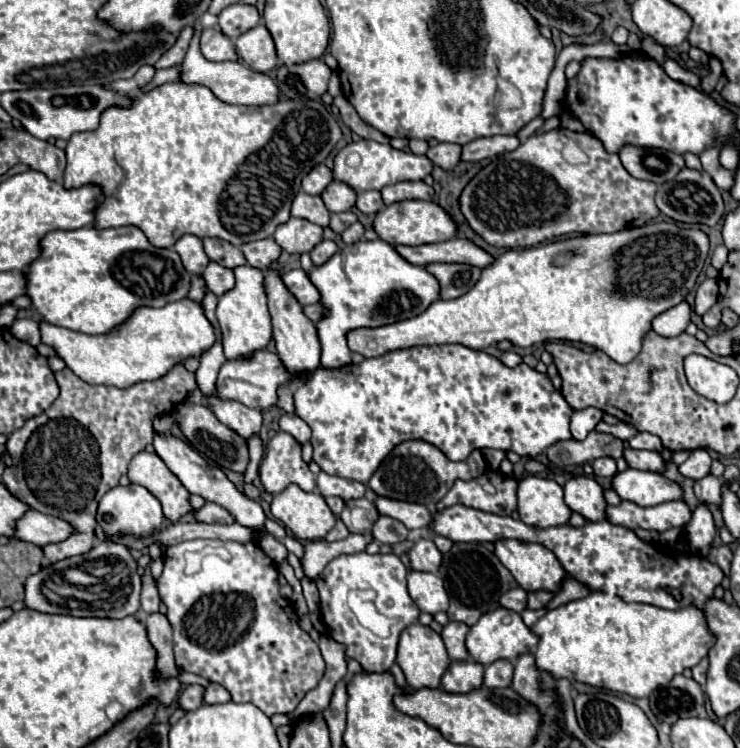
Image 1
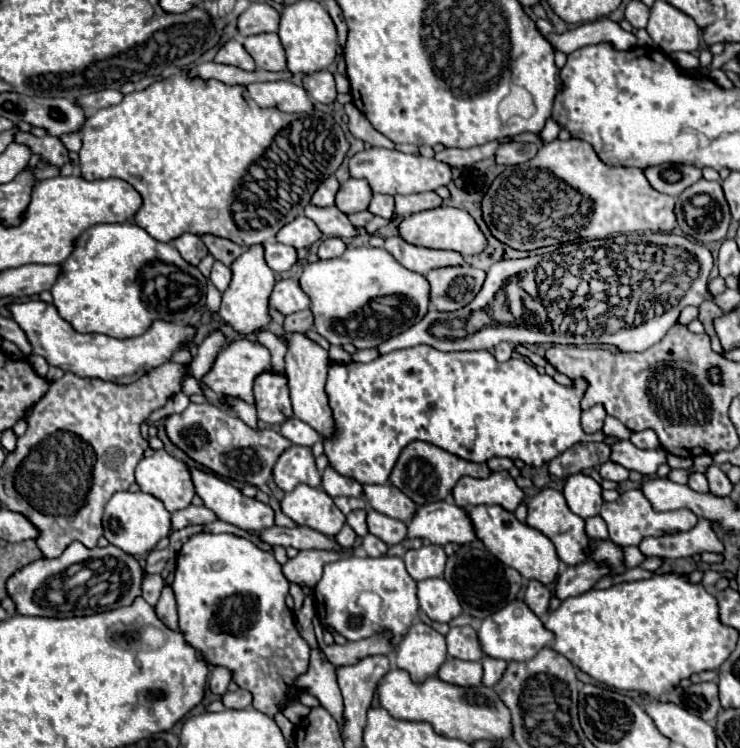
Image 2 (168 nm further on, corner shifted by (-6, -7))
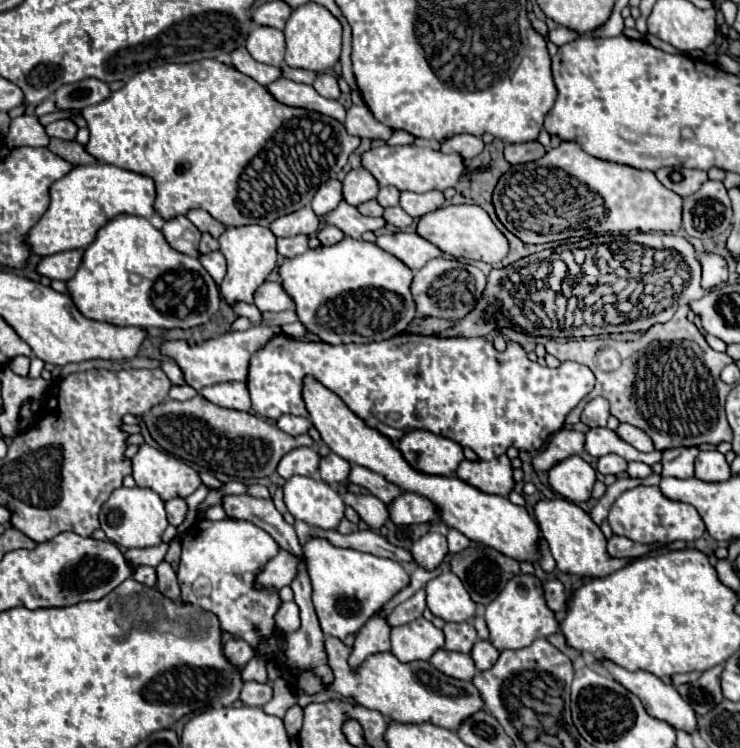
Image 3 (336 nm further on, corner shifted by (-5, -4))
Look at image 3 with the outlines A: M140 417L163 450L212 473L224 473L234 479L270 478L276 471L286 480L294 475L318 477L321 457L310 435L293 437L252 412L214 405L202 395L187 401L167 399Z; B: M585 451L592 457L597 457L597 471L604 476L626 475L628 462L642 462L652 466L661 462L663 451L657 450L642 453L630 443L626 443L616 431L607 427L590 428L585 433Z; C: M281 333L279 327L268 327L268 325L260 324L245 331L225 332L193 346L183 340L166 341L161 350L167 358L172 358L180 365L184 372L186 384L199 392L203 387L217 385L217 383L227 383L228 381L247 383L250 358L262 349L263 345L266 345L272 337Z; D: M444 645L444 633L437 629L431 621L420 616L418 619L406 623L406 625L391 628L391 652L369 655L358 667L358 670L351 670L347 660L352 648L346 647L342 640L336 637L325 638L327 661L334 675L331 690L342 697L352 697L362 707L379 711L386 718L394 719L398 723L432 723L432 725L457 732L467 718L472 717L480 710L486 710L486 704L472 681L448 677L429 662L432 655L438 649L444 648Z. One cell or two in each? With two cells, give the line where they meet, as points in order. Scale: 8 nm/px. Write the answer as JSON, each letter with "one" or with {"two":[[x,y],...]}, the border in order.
{"A":{"two":[[314,448],[307,445],[292,448],[277,463],[277,470]]},"B":{"two":[[598,458],[604,454],[615,453],[627,462]]},"C":"one","D":{"two":[[391,651],[401,662],[412,660],[428,661]]}}

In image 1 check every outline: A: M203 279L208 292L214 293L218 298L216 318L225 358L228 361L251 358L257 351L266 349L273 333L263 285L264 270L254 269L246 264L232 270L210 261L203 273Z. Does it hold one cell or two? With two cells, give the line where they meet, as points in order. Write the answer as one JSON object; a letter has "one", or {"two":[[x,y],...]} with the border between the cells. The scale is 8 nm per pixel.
{"A":{"two":[[234,270],[234,285],[218,298]]}}

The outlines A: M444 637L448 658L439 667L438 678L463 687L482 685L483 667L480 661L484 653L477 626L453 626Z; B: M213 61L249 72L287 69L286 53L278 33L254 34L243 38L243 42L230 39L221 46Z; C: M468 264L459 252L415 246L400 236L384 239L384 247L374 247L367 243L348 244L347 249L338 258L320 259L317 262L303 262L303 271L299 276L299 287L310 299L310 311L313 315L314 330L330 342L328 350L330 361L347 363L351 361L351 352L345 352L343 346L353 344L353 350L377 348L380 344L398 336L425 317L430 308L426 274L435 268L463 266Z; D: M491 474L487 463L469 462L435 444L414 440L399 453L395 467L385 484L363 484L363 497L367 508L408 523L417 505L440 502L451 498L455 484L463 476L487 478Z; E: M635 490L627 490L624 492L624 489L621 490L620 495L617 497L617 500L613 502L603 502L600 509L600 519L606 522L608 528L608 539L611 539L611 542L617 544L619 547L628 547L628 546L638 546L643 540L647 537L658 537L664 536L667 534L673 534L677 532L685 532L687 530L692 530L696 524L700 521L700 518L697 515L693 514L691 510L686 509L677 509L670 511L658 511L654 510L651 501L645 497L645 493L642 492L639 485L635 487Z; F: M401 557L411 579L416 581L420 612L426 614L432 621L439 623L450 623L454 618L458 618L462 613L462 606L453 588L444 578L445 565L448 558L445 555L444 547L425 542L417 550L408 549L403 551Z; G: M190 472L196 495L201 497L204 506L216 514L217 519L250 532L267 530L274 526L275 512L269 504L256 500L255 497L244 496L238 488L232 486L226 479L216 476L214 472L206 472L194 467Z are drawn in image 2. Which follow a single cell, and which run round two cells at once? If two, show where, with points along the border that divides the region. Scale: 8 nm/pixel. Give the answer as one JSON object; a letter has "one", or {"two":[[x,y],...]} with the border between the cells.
{"A":{"two":[[448,656],[464,659],[479,661]]},"B":{"two":[[243,42],[242,46],[250,55],[256,68]]},"C":{"two":[[383,247],[402,265],[424,276]]},"D":{"two":[[388,481],[408,495],[416,505]]},"E":"one","F":{"two":[[443,577],[430,577],[416,582]]},"G":"one"}

